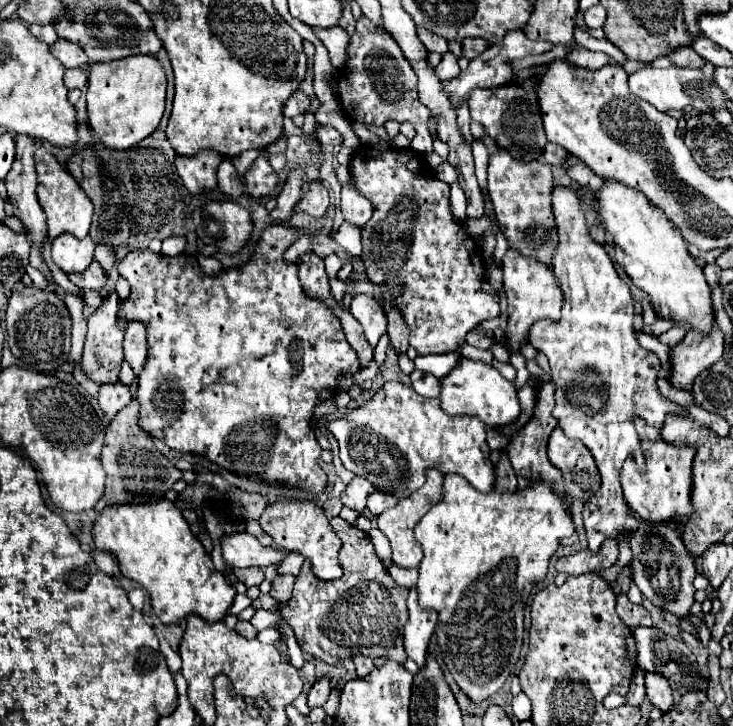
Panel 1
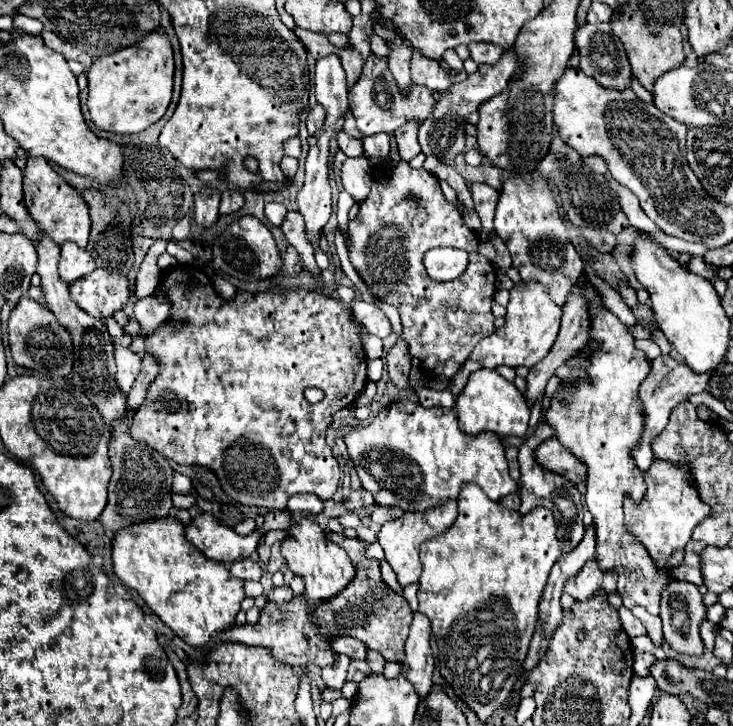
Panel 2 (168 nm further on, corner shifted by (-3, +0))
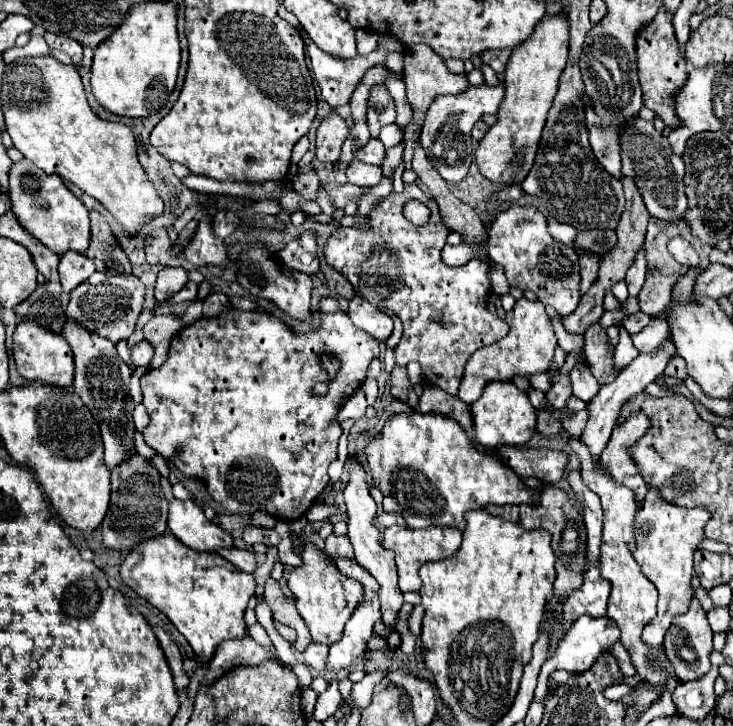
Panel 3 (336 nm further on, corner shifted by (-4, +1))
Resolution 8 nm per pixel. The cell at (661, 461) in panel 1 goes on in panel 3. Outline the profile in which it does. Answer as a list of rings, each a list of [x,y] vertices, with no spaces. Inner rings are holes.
[[[649,488],[649,494],[645,496],[645,502],[635,514],[633,534],[635,534],[635,560],[639,562],[643,574],[655,584],[659,592],[659,604],[657,604],[657,618],[643,630],[645,644],[649,646],[661,646],[663,636],[669,630],[673,618],[677,614],[685,614],[689,610],[689,604],[695,596],[695,590],[691,586],[693,576],[693,554],[699,550],[699,544],[705,540],[703,528],[709,522],[711,514],[701,508],[677,508],[669,506],[657,492],[657,488]]]

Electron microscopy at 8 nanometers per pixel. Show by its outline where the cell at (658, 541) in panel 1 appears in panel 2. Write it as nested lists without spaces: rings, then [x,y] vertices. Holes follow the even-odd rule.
[[[668,575],[668,583],[662,591],[662,601],[660,601],[660,619],[664,623],[664,639],[672,645],[672,649],[676,649],[678,653],[690,653],[690,655],[702,655],[704,651],[704,643],[700,639],[698,633],[698,625],[700,621],[706,619],[706,605],[702,601],[702,593],[698,591],[698,587],[694,583],[688,581],[680,581],[676,577]]]

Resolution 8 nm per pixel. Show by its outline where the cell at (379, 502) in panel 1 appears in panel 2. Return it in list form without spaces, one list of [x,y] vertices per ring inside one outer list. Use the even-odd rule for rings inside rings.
[[[376,505],[376,509],[374,509],[374,513],[372,513],[372,521],[374,523],[386,523],[388,519],[396,519],[396,517],[400,517],[404,511],[400,509],[400,507],[384,507],[384,505]]]

